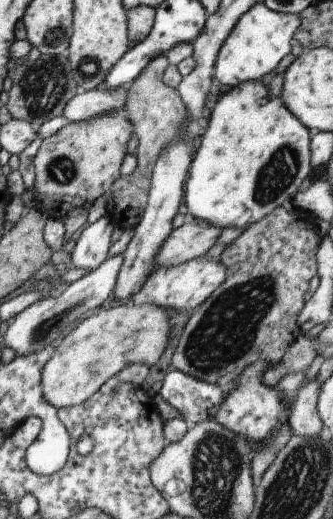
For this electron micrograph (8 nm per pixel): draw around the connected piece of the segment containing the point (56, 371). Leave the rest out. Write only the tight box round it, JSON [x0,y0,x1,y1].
[42,301,169,408]

